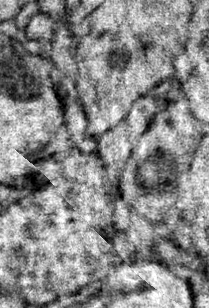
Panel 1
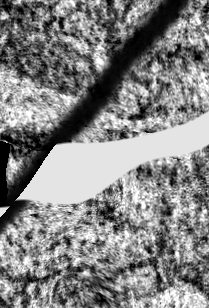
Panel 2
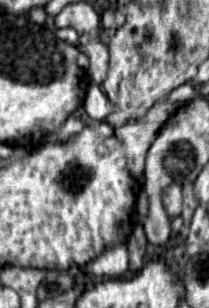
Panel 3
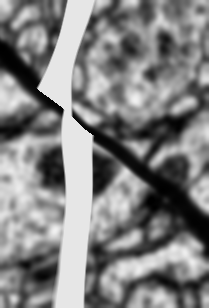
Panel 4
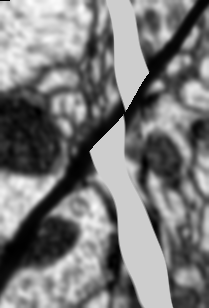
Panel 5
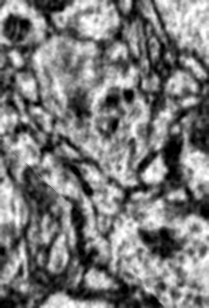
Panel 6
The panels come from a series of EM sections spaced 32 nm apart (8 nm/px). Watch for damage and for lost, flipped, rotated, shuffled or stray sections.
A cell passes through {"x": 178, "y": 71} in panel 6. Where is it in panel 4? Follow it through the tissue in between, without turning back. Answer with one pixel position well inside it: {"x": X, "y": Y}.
{"x": 37, "y": 38}

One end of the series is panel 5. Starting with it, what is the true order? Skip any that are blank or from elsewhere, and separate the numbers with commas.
5, 4, 3, 6, 2, 1

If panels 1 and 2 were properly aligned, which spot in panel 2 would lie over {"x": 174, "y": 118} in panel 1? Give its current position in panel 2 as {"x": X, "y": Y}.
{"x": 168, "y": 104}

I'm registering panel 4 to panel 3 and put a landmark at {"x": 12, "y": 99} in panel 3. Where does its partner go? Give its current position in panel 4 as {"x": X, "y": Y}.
{"x": 3, "y": 86}

